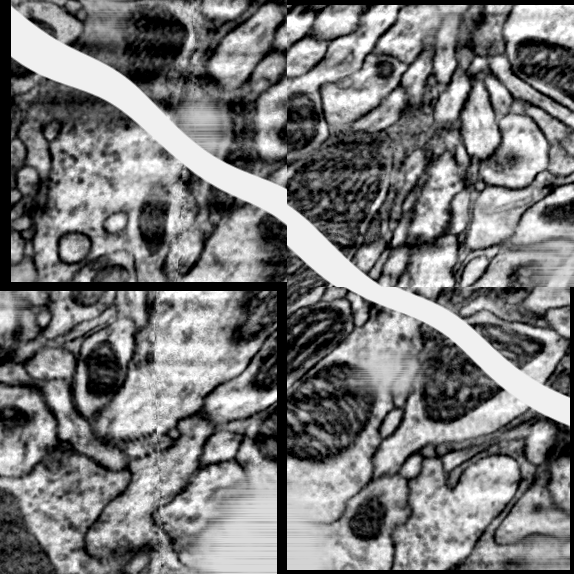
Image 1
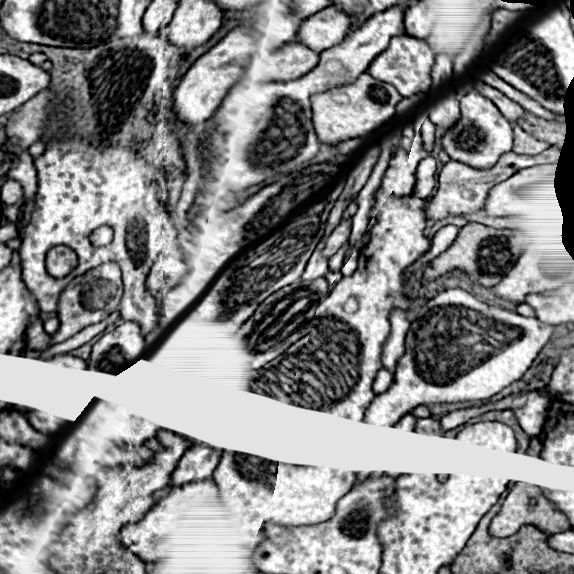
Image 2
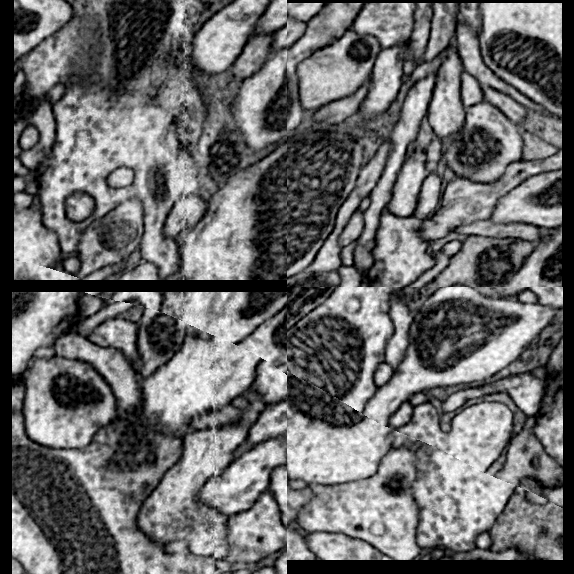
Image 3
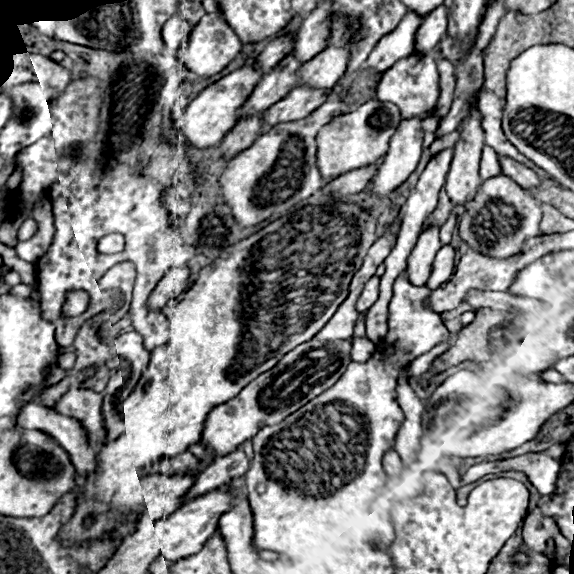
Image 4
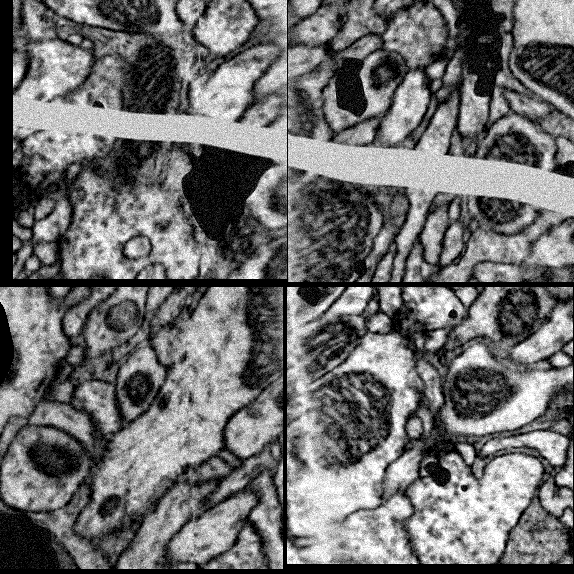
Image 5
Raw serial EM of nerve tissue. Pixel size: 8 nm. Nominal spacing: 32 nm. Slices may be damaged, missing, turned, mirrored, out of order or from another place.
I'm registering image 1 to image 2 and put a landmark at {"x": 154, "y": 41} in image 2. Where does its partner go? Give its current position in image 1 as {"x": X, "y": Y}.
{"x": 184, "y": 10}

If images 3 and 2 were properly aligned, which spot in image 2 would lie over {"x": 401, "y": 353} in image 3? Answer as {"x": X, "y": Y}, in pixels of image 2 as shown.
{"x": 400, "y": 362}

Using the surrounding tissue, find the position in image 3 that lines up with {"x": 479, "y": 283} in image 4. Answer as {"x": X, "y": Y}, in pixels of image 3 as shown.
{"x": 465, "y": 212}

